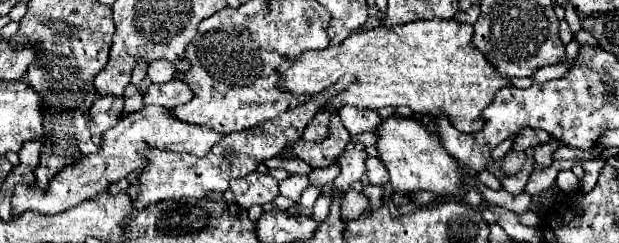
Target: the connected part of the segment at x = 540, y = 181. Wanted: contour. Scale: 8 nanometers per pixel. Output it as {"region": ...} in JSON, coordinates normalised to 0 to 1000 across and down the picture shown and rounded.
{"region":[[[921,654],[921,658],[897,658],[887,691],[877,704],[863,704],[853,737],[853,753],[847,774],[847,790],[864,802],[885,782],[897,757],[901,708],[908,700],[921,700],[926,683],[939,679],[940,658]]]}

